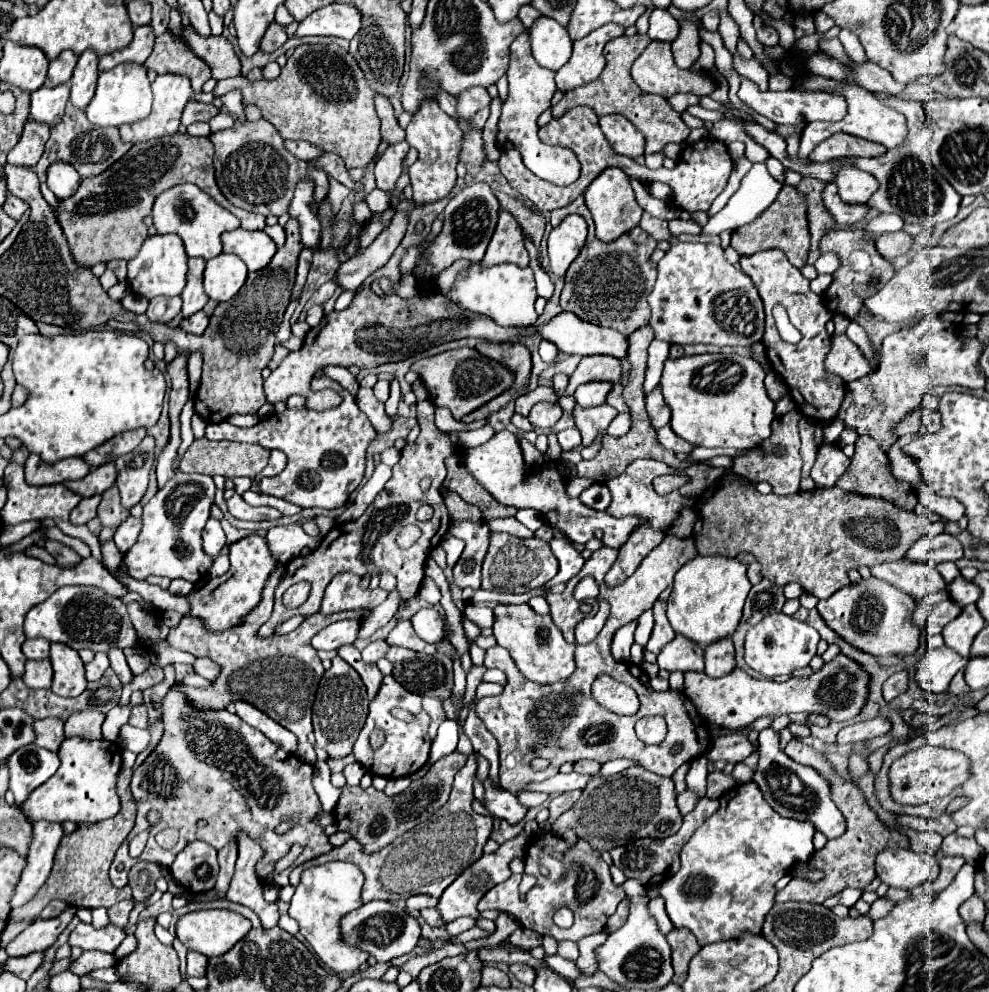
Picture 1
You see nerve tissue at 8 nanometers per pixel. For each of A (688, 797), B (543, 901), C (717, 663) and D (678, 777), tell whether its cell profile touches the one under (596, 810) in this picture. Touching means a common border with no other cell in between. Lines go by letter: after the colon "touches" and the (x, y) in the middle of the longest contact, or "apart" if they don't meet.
A: touches (678, 806)
B: touches (590, 844)
C: apart
D: touches (674, 785)

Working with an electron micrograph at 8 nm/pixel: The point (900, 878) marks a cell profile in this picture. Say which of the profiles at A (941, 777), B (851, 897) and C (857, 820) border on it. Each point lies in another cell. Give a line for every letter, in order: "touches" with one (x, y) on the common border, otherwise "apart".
A: apart
B: apart
C: touches (885, 849)

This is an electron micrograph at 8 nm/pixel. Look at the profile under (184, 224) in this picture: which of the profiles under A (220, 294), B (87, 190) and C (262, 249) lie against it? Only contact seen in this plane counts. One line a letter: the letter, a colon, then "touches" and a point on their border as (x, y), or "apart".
A: touches (214, 256)
B: touches (202, 191)
C: touches (223, 233)

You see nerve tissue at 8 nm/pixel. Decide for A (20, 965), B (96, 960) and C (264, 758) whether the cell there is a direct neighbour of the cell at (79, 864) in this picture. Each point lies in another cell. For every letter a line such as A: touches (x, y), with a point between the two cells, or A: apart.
A: apart
B: apart
C: touches (127, 835)

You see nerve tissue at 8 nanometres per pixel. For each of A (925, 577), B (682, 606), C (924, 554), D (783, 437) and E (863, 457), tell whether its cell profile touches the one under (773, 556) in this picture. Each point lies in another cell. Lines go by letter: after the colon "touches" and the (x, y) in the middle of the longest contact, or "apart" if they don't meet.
A: touches (887, 561)
B: touches (717, 554)
C: touches (921, 537)
D: touches (785, 495)
E: touches (874, 497)

